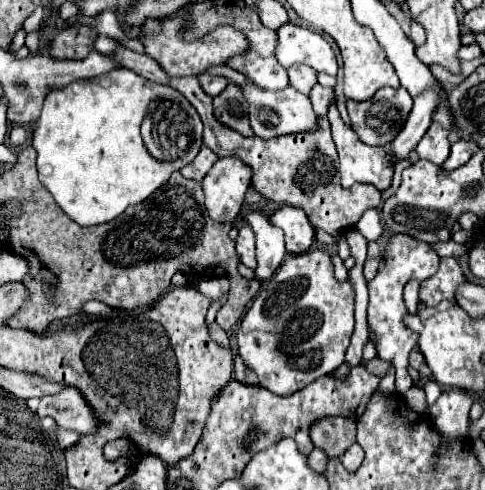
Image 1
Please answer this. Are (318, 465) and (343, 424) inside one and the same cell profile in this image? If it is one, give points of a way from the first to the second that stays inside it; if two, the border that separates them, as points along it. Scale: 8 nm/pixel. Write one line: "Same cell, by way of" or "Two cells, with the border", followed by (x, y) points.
Two cells, with the border (314, 448), (324, 449), (324, 452), (327, 452), (328, 456), (331, 459)

